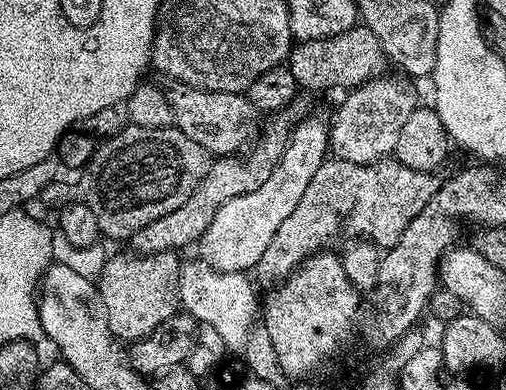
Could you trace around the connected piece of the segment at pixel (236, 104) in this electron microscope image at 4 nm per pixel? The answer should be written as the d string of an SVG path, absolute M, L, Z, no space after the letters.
M174 85L165 90L165 96L170 102L173 113L172 125L182 130L195 144L202 146L211 156L233 156L249 138L253 125L259 117L252 101L244 93L211 92L200 90L194 86Z

